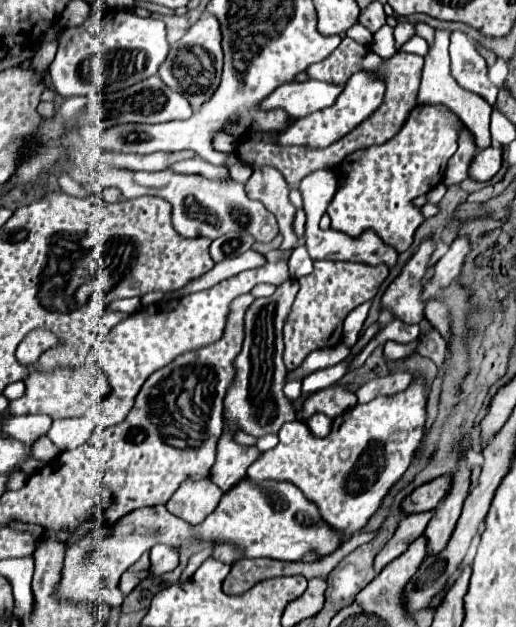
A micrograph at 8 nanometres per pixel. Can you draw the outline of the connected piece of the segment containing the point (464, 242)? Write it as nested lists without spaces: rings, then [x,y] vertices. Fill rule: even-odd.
[[[457,237],[453,241],[453,245],[449,247],[449,251],[435,263],[435,279],[439,279],[441,287],[447,287],[459,273],[463,267],[465,257],[471,251],[471,239],[469,237]]]

